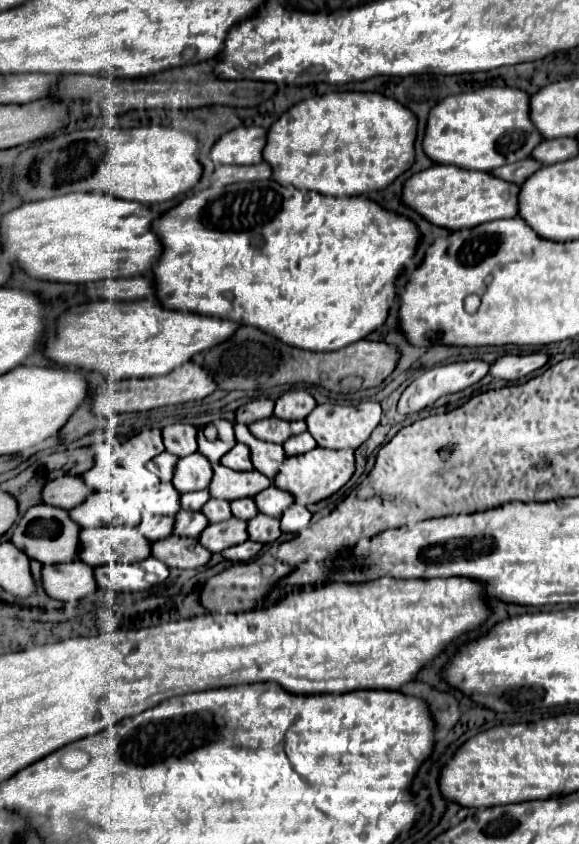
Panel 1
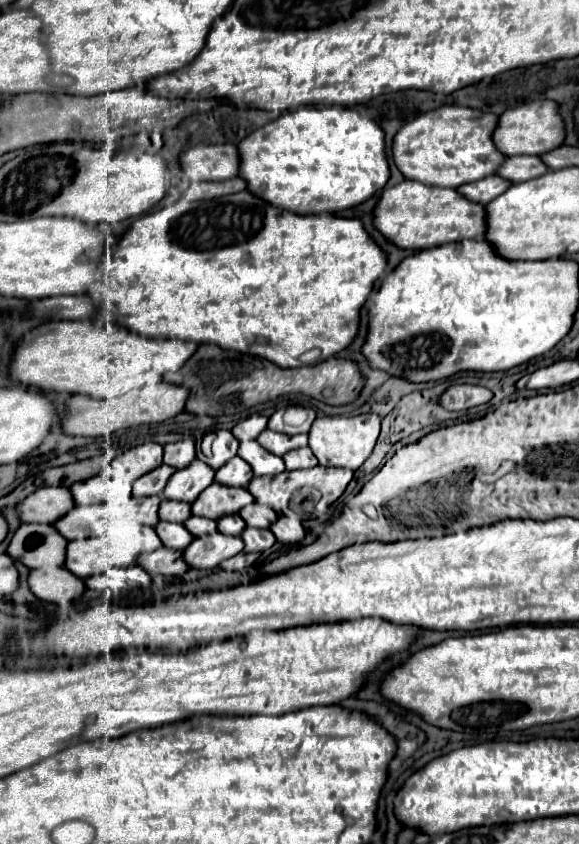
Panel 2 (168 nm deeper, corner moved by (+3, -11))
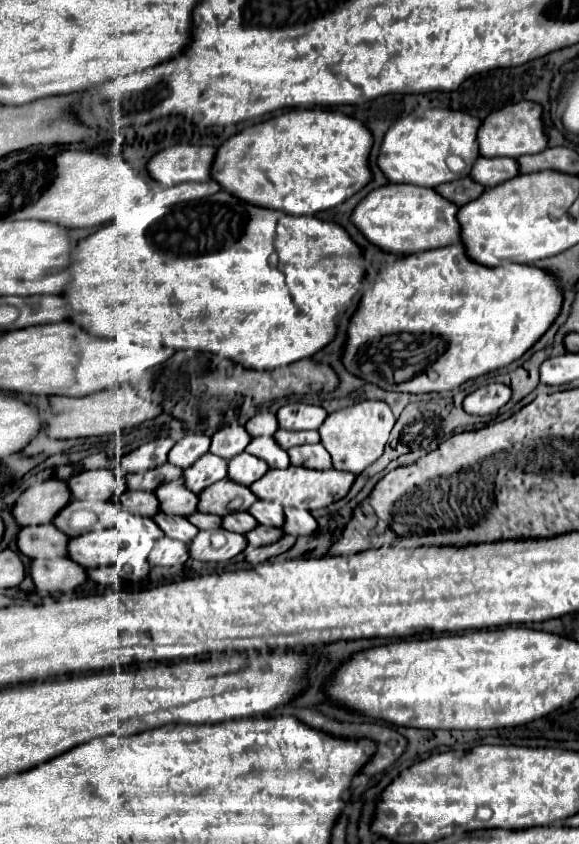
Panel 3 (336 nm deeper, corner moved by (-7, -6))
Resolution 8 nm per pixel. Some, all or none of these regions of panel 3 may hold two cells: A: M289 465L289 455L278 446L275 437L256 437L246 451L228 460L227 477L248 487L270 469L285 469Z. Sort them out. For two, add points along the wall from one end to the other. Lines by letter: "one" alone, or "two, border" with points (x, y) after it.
A: two, border (245, 451), (262, 459), (269, 469)

